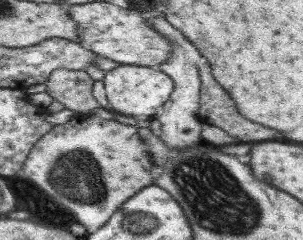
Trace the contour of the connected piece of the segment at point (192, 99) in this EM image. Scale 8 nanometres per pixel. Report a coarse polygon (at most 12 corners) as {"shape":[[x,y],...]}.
{"shape":[[165,18],[150,24],[171,44],[156,66],[174,83],[156,116],[172,149],[201,145],[200,53]]}

